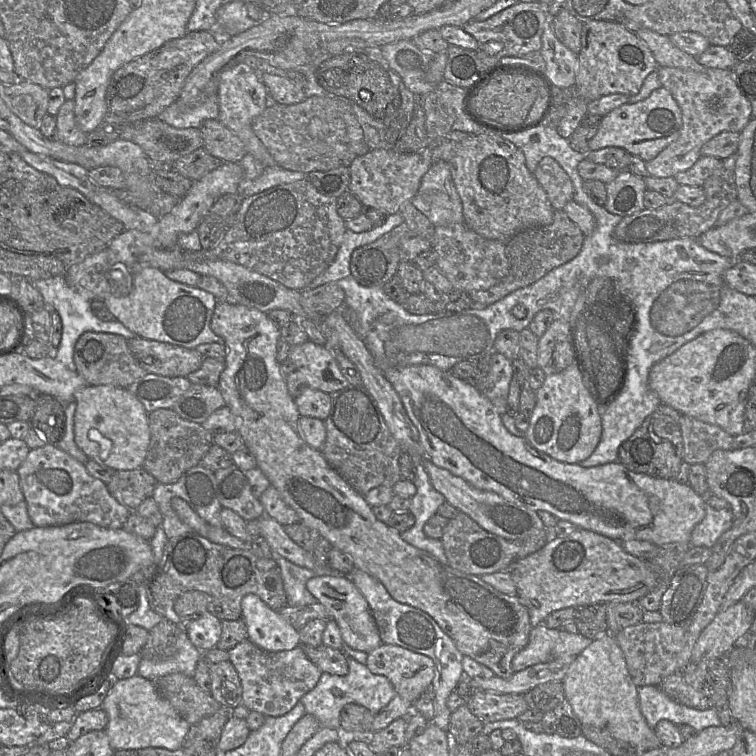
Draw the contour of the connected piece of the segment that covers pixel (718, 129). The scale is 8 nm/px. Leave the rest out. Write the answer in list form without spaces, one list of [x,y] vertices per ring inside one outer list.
[[[658,67],[656,72],[662,87],[671,93],[681,110],[678,137],[654,159],[645,162],[649,176],[667,178],[691,168],[701,157],[702,146],[717,134],[726,131],[740,133],[751,120],[751,102],[742,95],[729,69],[693,71]]]

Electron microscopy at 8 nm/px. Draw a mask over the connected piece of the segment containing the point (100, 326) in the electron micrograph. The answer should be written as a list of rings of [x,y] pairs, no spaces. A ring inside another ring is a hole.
[[[58,275],[49,279],[31,280],[34,287],[42,294],[45,307],[59,313],[62,320],[62,339],[53,356],[62,362],[69,370],[76,371],[74,362],[74,348],[78,338],[84,332],[104,332],[118,334],[126,340],[130,340],[136,335],[126,328],[120,321],[102,321],[98,319],[91,311],[91,302],[88,298],[84,298],[80,293],[75,291],[66,281],[64,275]]]

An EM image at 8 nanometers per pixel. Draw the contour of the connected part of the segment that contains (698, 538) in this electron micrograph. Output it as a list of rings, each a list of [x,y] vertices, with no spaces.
[[[705,504],[706,515],[691,533],[691,546],[712,548],[719,537],[732,527],[733,514],[730,509],[714,509]]]

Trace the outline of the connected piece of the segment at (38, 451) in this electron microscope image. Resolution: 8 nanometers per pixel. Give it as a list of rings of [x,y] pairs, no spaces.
[[[53,444],[30,449],[17,473],[28,515],[36,527],[90,522],[108,529],[119,529],[132,512],[110,494],[102,480],[91,476],[84,464]]]

